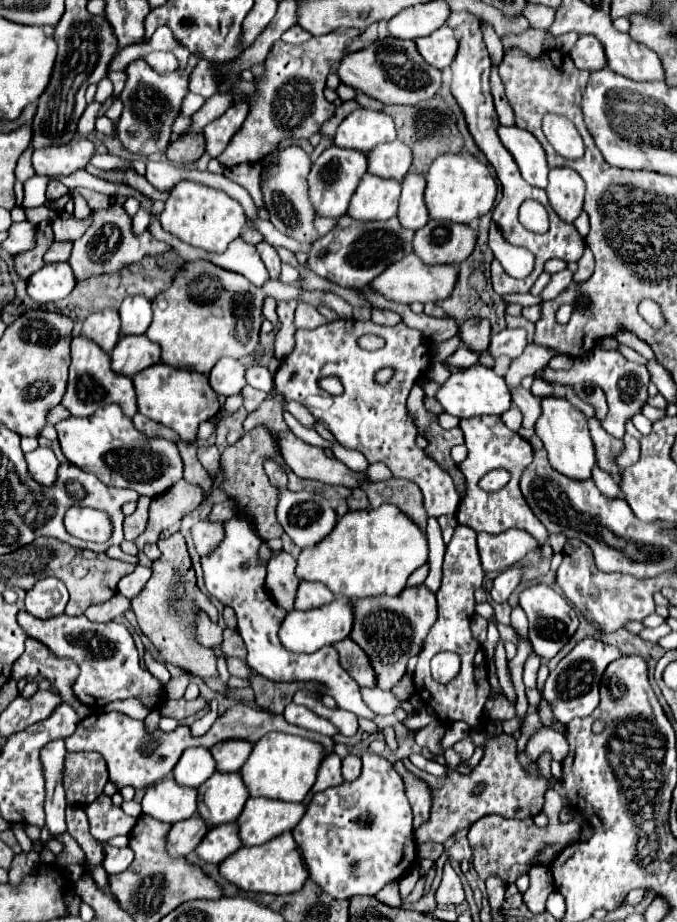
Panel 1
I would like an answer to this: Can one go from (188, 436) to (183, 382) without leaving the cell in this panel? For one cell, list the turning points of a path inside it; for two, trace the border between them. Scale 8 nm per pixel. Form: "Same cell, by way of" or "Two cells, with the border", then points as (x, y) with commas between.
Same cell, by way of (191, 409)

